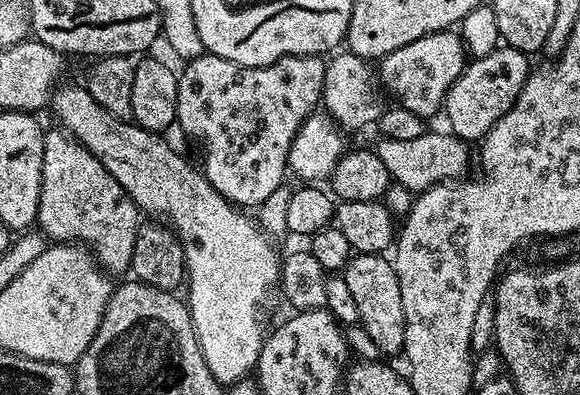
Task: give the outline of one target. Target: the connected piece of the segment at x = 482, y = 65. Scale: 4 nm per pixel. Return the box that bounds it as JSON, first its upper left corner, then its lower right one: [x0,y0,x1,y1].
[444,47,532,143]

